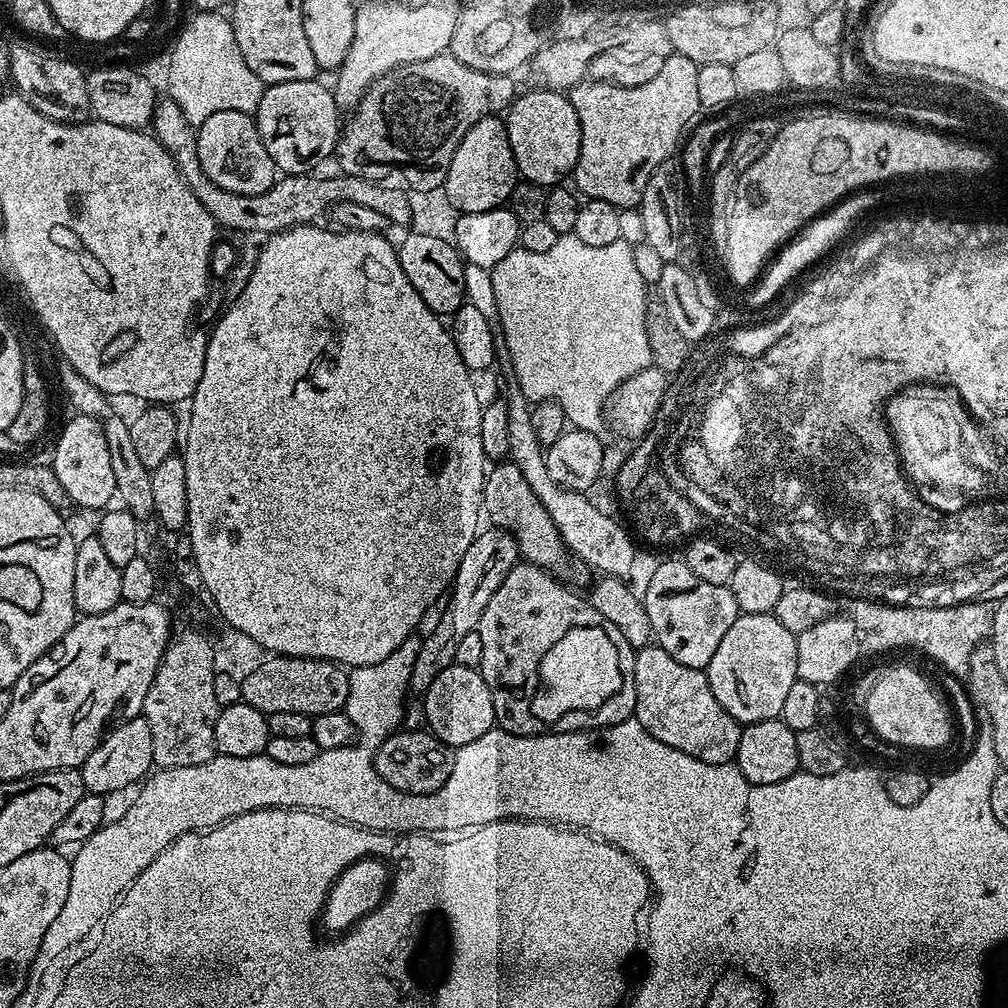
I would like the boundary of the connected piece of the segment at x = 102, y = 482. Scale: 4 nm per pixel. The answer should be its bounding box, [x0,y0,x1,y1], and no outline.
[50,414,116,509]

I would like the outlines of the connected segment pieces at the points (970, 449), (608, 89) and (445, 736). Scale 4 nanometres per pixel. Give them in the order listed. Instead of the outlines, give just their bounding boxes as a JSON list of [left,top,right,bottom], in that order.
[[884,382,983,489],[570,54,701,209],[422,663,497,750]]

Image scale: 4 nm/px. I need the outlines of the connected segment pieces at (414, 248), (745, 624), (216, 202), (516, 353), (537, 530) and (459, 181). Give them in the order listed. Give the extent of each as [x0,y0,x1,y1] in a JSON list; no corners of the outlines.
[[398,231,466,318],[706,612,798,725],[151,98,411,232],[490,235,653,432],[483,462,566,570],[442,116,518,213]]

